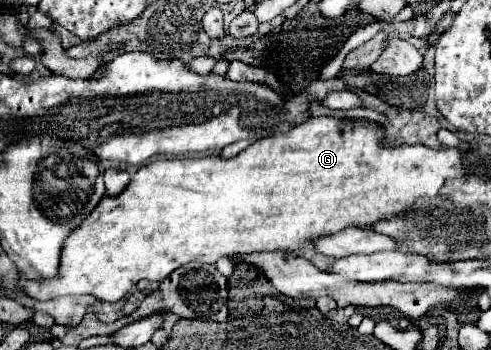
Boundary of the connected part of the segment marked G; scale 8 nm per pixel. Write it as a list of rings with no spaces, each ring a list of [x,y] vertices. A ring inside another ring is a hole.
[[[311,117],[309,121],[295,125],[293,129],[289,129],[287,133],[273,133],[271,137],[259,139],[255,141],[251,147],[247,147],[245,151],[241,151],[239,155],[231,157],[231,159],[223,159],[219,155],[213,153],[205,153],[205,155],[183,155],[183,157],[165,157],[165,159],[151,159],[149,163],[141,165],[139,171],[131,177],[129,187],[125,187],[125,191],[119,197],[111,197],[105,195],[99,205],[89,213],[89,217],[83,219],[83,223],[69,235],[69,239],[65,239],[63,247],[61,247],[61,259],[59,259],[59,269],[55,279],[43,279],[43,281],[31,281],[27,279],[23,273],[19,273],[17,279],[17,287],[23,295],[37,299],[37,301],[49,301],[55,297],[63,297],[63,295],[93,295],[97,301],[107,301],[107,303],[115,303],[119,299],[123,299],[129,289],[133,285],[137,285],[141,279],[149,279],[149,281],[163,281],[167,275],[171,275],[177,267],[191,263],[191,261],[199,261],[199,263],[215,263],[221,257],[229,257],[229,255],[243,255],[243,253],[257,253],[257,251],[295,251],[299,245],[309,243],[313,237],[319,235],[331,235],[337,233],[345,227],[369,227],[381,219],[393,219],[403,215],[407,209],[415,207],[419,201],[423,199],[435,199],[439,189],[443,187],[443,183],[447,179],[455,179],[455,177],[465,177],[465,175],[473,175],[475,171],[463,165],[461,159],[461,151],[459,149],[429,149],[425,145],[395,145],[395,147],[383,147],[383,129],[373,125],[371,121],[357,121],[357,123],[345,123],[343,119],[337,117]]]

